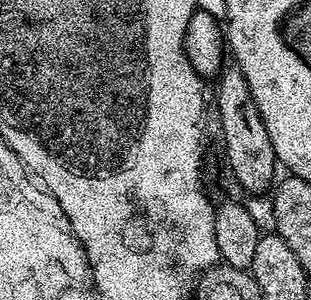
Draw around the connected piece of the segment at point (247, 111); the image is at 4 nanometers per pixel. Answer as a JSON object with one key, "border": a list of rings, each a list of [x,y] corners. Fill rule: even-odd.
{"border":[[[225,67],[220,70],[214,84],[214,113],[220,116],[220,137],[224,140],[224,157],[228,160],[228,169],[248,195],[267,194],[277,180],[278,162],[274,155],[274,143],[270,143],[266,125],[258,115],[254,95],[250,95],[250,83],[246,83],[246,75],[242,75],[240,69]]]}

